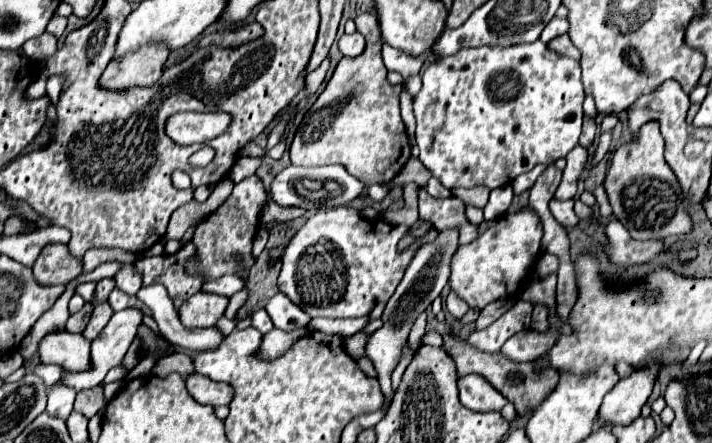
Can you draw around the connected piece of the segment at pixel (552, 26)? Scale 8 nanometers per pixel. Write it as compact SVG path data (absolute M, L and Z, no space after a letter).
M553 18L547 26L545 26L545 30L543 30L543 34L541 34L541 40L547 44L549 40L553 40L555 36L561 36L561 34L567 34L569 32L569 22L565 20L565 18Z

